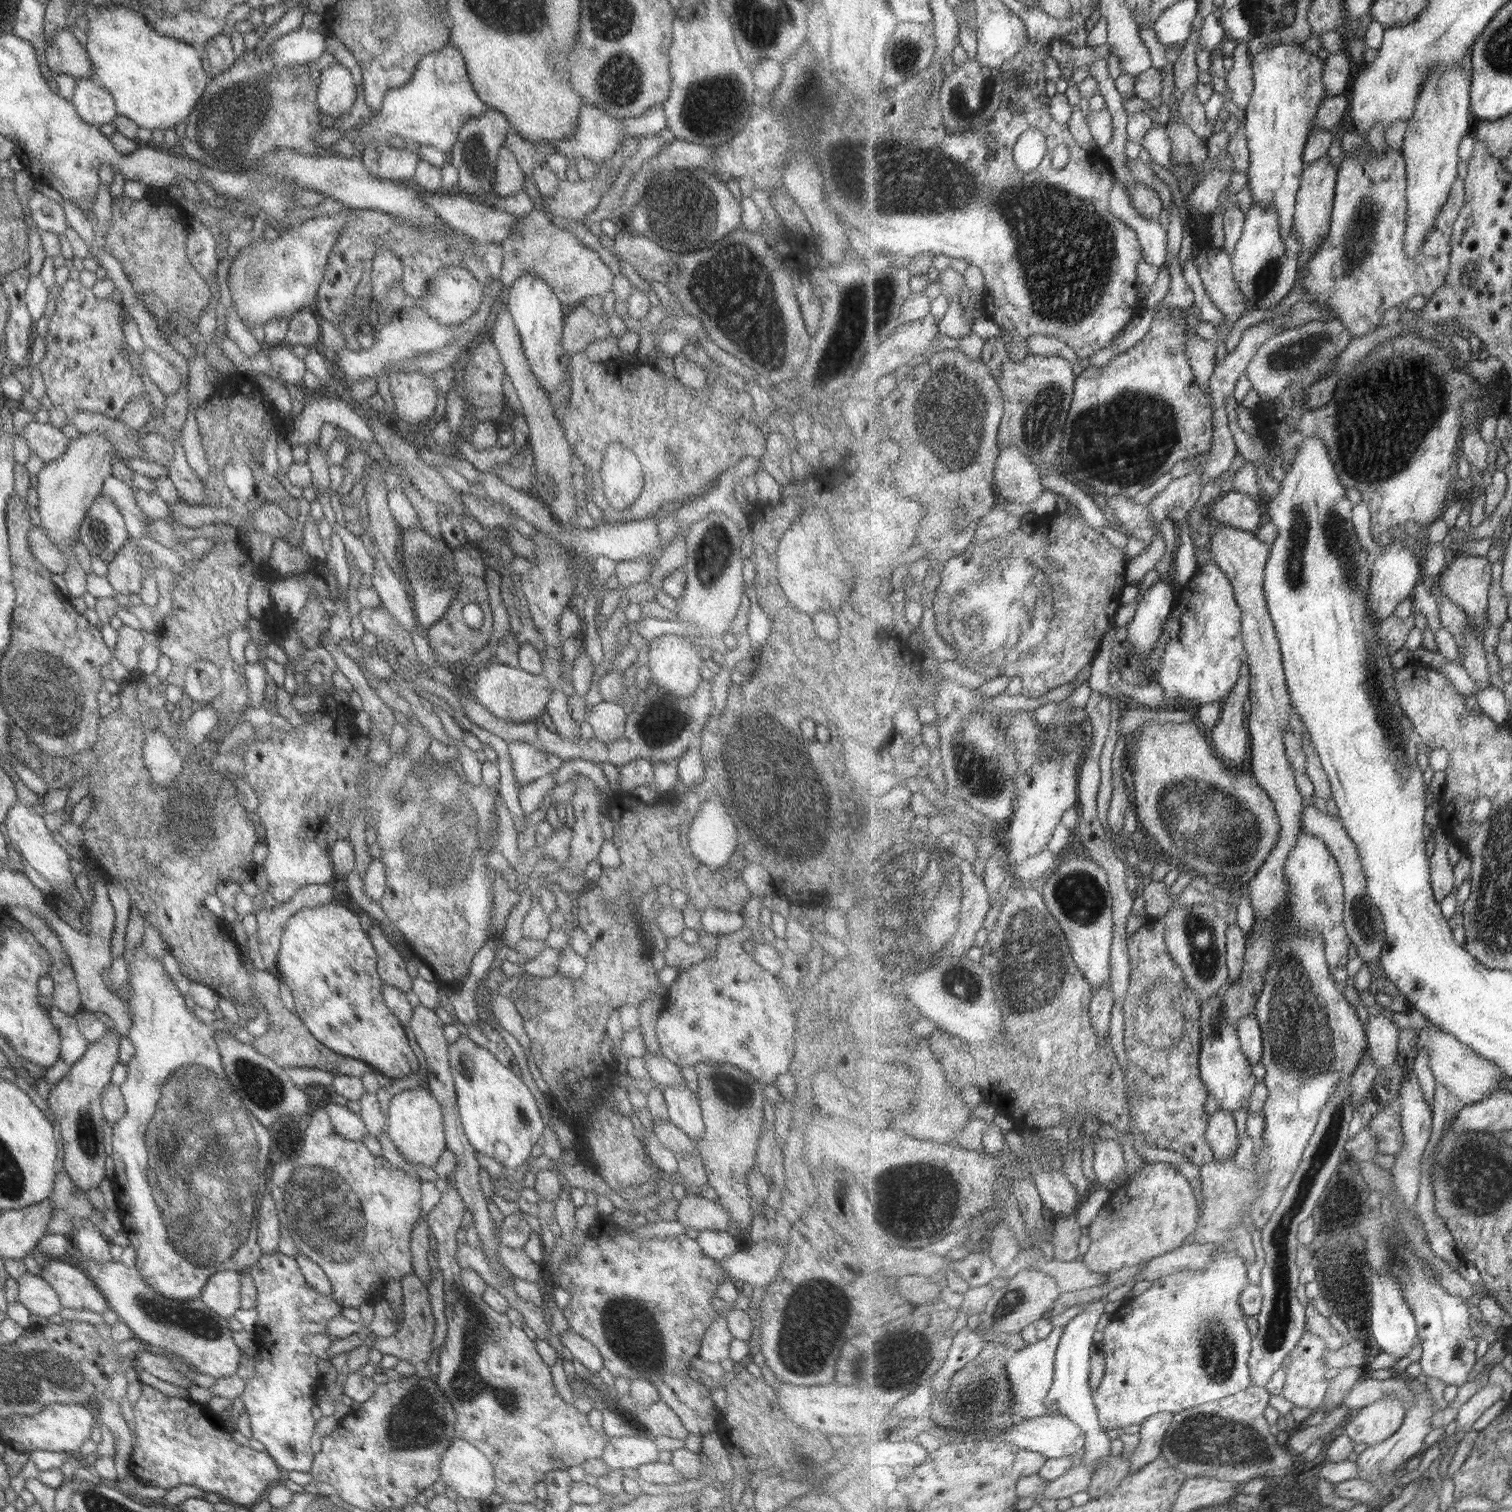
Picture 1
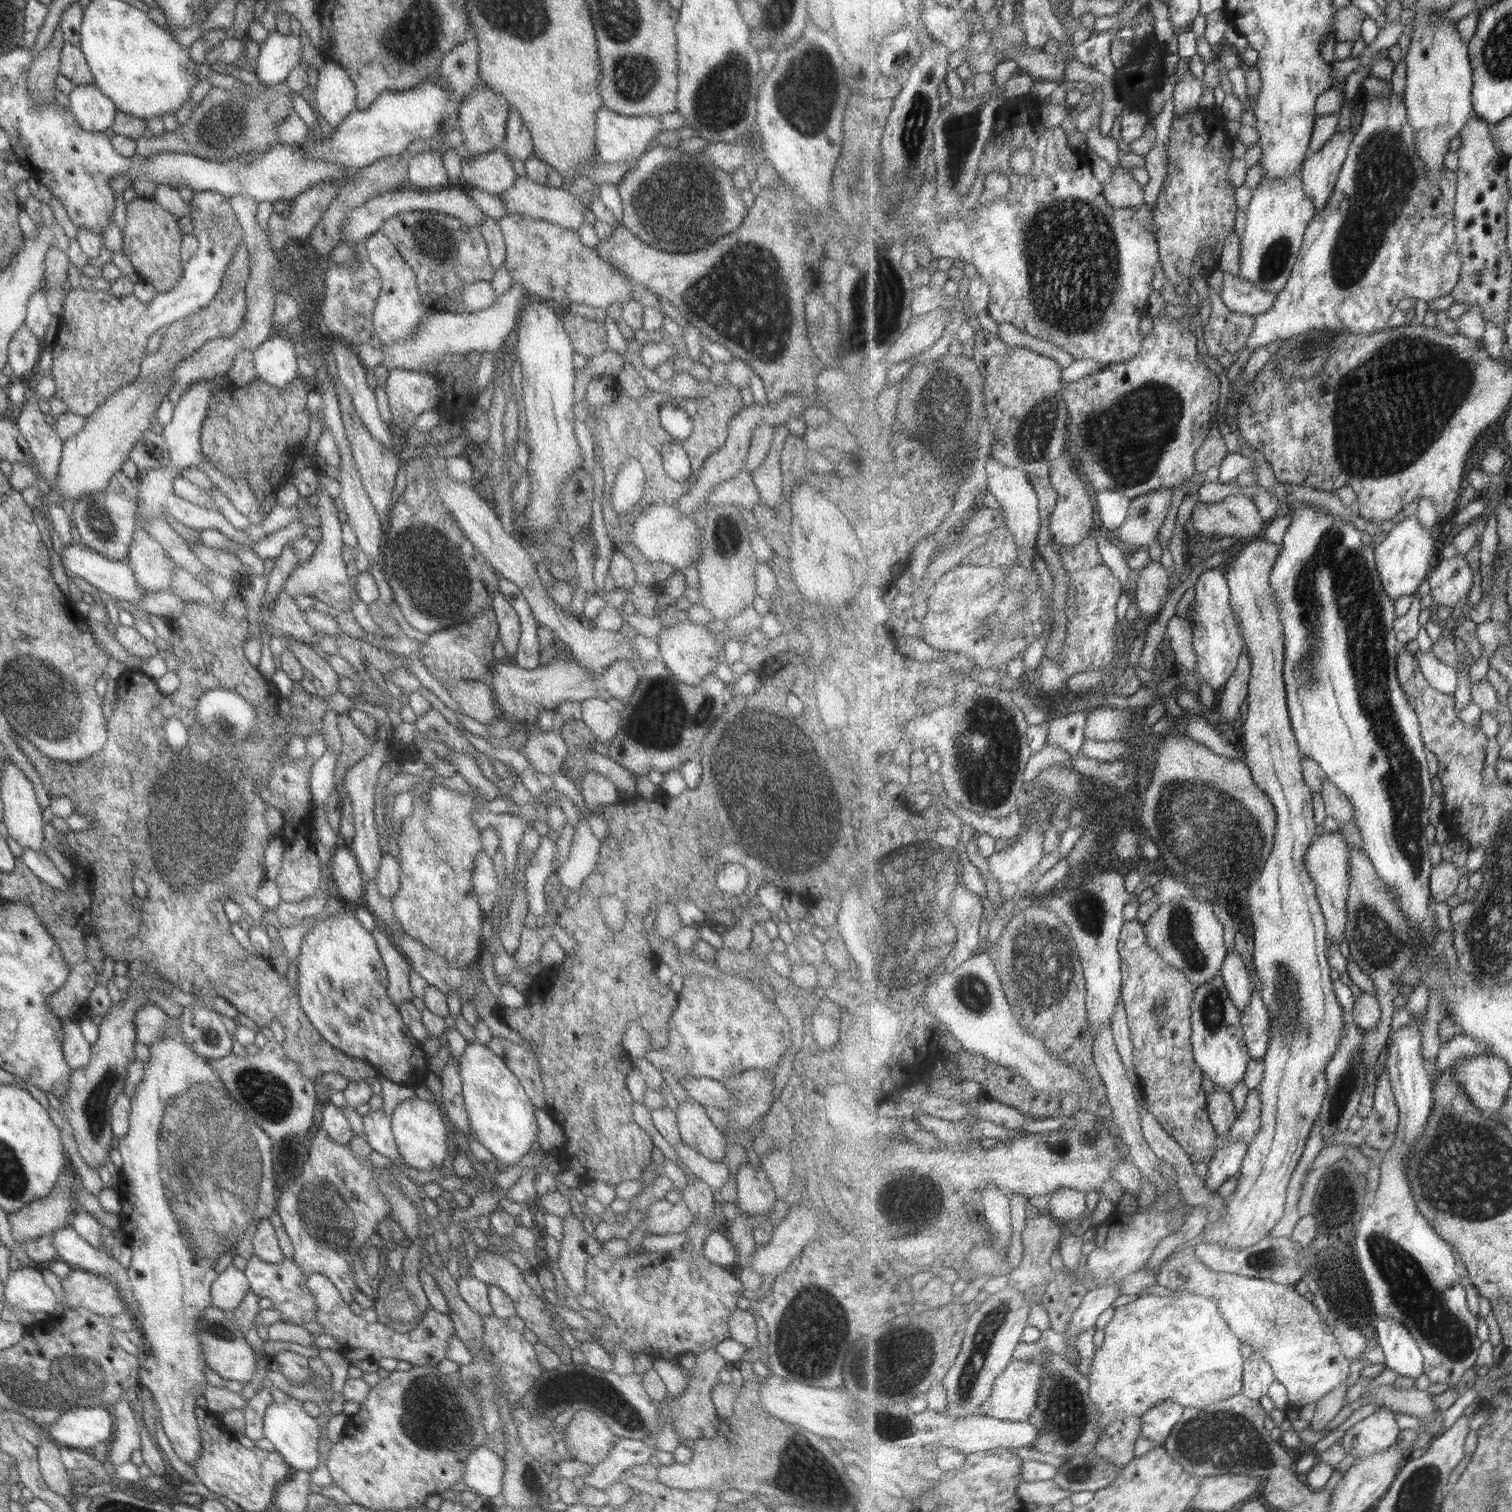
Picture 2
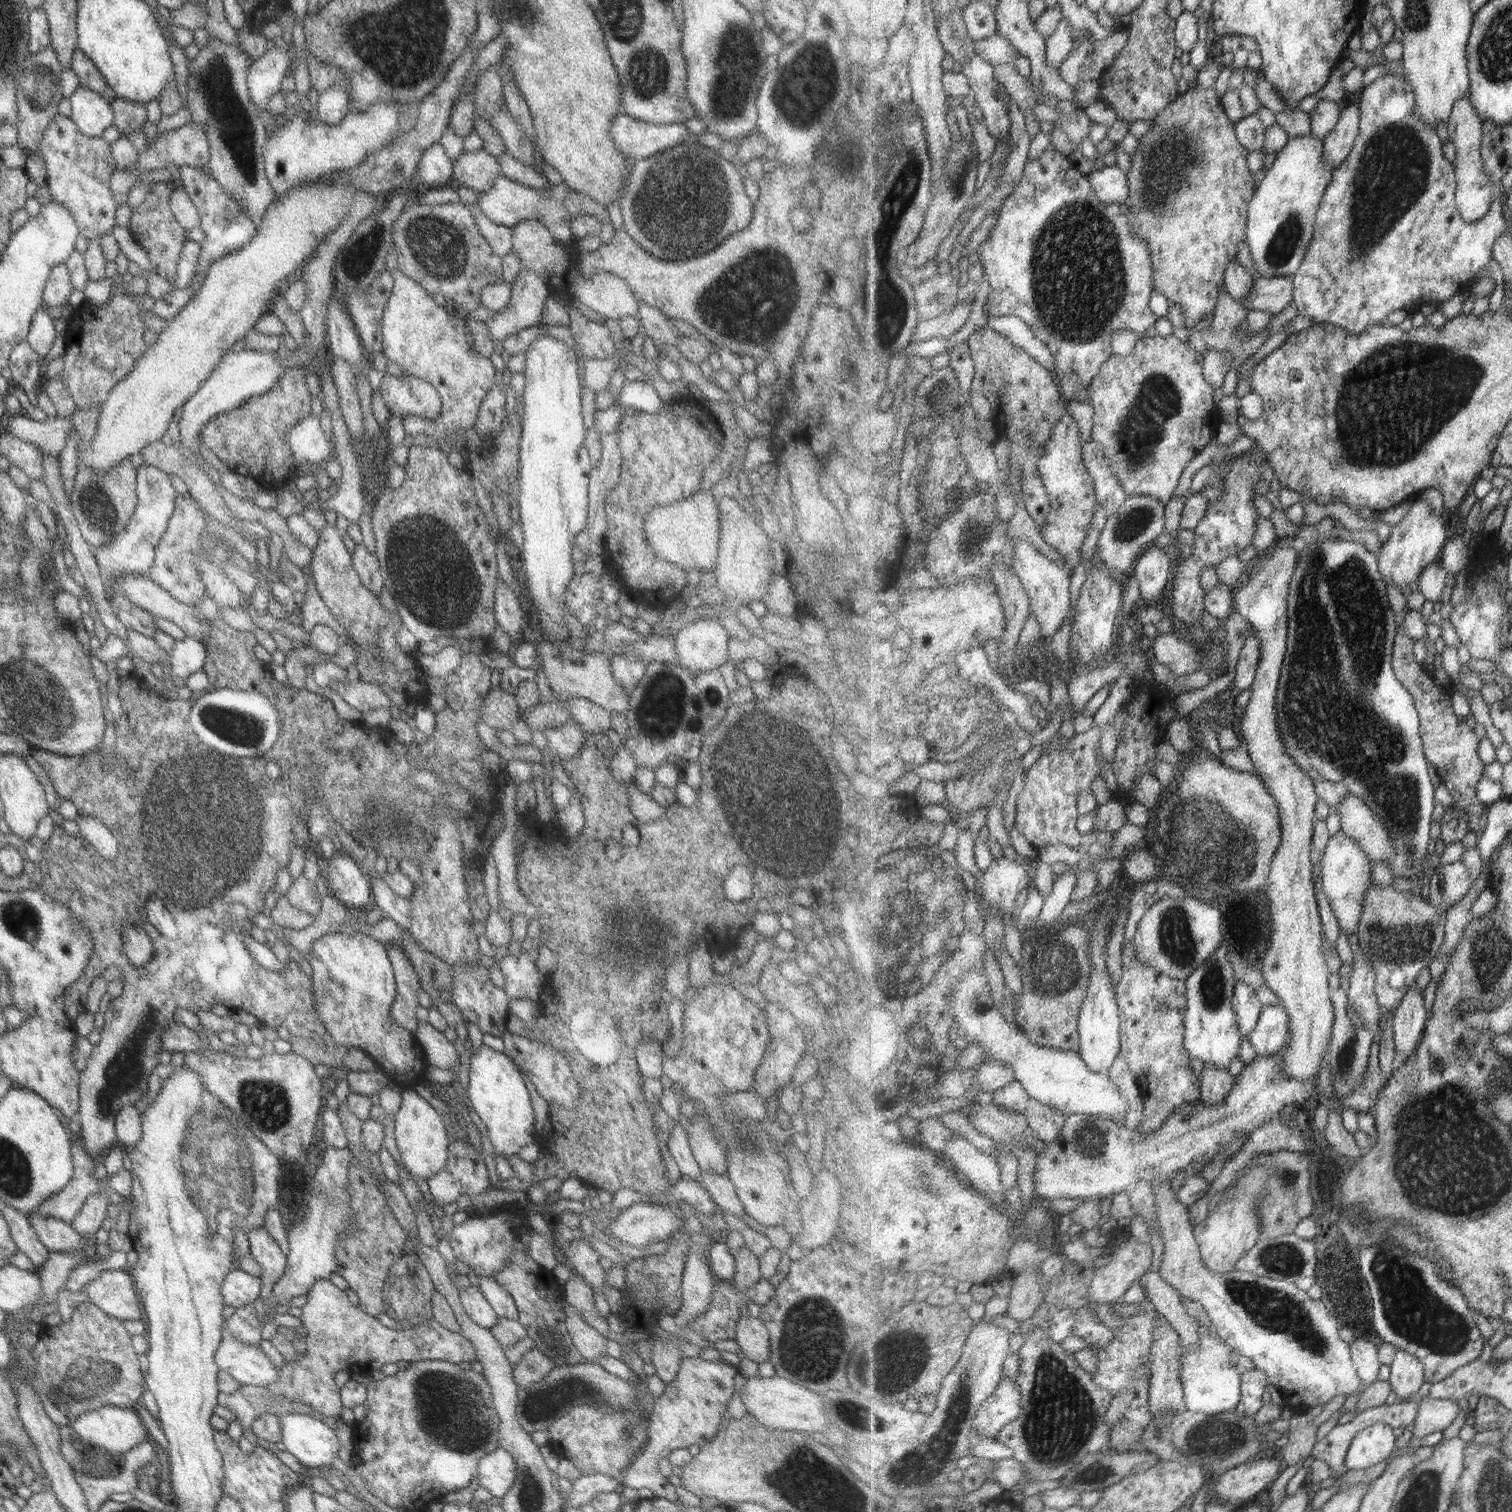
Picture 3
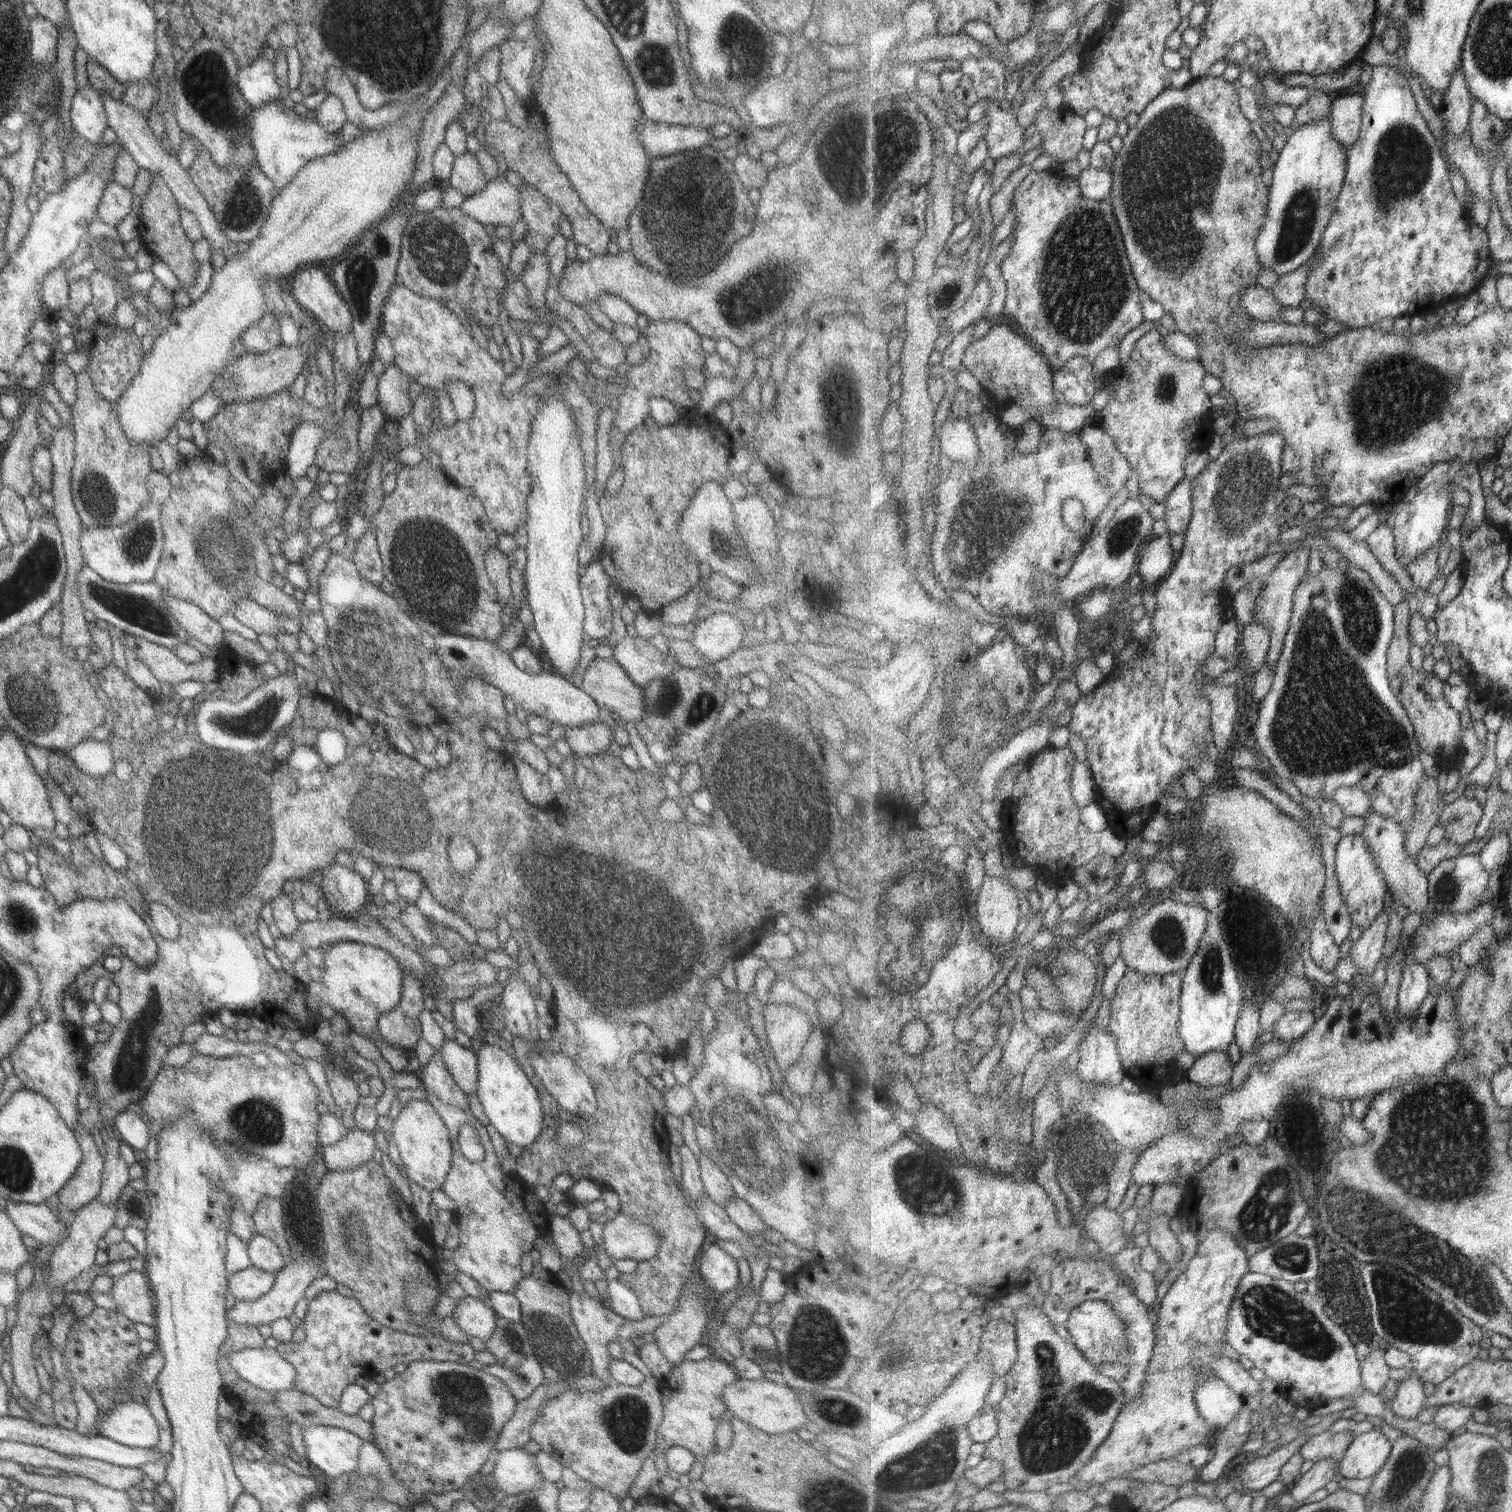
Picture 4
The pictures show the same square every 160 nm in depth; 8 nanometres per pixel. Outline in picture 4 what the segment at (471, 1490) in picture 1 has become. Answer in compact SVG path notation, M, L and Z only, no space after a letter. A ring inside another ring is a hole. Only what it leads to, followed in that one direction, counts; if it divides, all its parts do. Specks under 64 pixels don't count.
M510 1449L494 1453L492 1455L494 1465L490 1472L494 1483L509 1496L519 1494L523 1491L535 1490L541 1483L539 1467L535 1462L534 1455L528 1454L523 1449Z

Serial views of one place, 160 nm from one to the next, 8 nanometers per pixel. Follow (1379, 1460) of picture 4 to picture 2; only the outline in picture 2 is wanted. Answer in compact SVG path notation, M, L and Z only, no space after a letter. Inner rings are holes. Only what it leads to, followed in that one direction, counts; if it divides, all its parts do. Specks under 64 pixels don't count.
M1383 1407L1351 1427L1342 1444L1349 1455L1365 1459L1393 1447L1401 1431L1397 1414Z

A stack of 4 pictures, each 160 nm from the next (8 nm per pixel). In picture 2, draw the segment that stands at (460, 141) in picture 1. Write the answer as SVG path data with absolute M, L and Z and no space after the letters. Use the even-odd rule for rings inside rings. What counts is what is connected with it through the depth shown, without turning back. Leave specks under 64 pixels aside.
M480 84L479 88L462 100L458 106L457 126L462 136L462 143L467 149L467 159L501 147L508 110L507 101L501 95Z

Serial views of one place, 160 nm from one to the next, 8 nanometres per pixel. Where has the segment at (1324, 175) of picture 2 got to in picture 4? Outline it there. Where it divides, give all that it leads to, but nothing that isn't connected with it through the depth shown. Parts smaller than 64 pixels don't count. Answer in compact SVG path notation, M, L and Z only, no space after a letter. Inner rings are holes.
M1354 93L1337 96L1332 104L1330 121L1336 139L1347 148L1358 142L1362 135L1363 107L1366 96Z

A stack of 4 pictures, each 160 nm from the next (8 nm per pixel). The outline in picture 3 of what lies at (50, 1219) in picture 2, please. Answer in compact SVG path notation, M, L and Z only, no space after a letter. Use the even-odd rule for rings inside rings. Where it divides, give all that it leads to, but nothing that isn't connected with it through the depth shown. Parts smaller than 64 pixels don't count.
M81 1142L70 1143L73 1173L67 1184L56 1193L48 1196L33 1213L51 1217L68 1223L75 1218L87 1196L100 1190L101 1180L95 1176L96 1160L87 1154Z

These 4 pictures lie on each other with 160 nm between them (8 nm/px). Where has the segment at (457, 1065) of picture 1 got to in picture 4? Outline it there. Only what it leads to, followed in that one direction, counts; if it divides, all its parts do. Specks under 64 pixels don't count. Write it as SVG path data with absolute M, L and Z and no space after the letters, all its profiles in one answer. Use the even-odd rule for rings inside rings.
M497 1045L481 1046L476 1053L477 1084L476 1097L488 1124L503 1137L506 1144L523 1148L531 1144L540 1133L543 1113L542 1106L527 1076L518 1063Z

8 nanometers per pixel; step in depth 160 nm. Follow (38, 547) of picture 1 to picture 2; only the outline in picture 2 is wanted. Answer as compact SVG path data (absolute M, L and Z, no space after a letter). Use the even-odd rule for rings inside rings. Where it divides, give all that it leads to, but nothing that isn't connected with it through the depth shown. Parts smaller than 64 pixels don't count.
M75 544L63 546L59 560L61 560L61 565L65 569L75 574L75 576L83 578L87 582L87 586L105 593L109 597L114 598L114 600L126 602L127 604L136 604L145 595L132 575L132 570L127 567L123 560L107 559L88 550L86 547Z

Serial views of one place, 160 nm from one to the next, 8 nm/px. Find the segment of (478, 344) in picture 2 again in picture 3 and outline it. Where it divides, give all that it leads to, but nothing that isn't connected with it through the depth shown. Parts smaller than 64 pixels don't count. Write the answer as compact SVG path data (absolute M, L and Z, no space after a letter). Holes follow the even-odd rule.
M519 269L511 283L507 306L485 323L491 340L501 340L533 325L539 325L541 310L549 290L540 276L527 269Z

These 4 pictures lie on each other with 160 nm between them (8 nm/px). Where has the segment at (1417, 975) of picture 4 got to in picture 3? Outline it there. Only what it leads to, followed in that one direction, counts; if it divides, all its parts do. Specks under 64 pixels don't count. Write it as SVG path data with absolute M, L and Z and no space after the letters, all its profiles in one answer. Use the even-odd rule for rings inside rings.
M1413 985L1392 1015L1399 1065L1406 1063L1414 1055L1422 1041L1427 1020L1425 998L1421 990Z

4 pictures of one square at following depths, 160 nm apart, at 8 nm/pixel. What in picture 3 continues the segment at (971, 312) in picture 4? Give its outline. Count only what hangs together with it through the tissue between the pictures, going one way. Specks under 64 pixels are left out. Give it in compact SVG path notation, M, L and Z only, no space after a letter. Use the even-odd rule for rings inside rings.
M965 306L959 307L959 312L951 312L949 316L941 316L919 324L919 328L915 328L913 338L917 343L935 336L944 337L947 340L953 334L957 334L967 324L967 320L969 320L969 312L965 310Z

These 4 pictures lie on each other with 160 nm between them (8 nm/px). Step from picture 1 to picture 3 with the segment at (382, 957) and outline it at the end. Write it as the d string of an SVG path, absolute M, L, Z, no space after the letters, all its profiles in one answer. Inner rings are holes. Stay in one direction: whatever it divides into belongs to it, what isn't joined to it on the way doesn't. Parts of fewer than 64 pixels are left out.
M387 943L384 947L396 988L388 1015L391 1023L413 1036L418 1022L415 1017L415 1008L418 1005L417 990L419 990L420 982L411 964L397 946L390 946Z

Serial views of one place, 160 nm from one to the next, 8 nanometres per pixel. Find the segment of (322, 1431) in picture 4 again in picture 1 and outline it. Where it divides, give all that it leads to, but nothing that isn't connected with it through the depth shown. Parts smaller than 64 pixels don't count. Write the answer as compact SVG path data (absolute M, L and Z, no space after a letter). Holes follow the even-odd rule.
M279 1252L263 1254L248 1266L247 1271L256 1292L254 1308L258 1317L253 1335L258 1362L253 1364L252 1378L244 1381L239 1400L243 1404L243 1412L247 1414L251 1438L263 1445L263 1451L275 1461L278 1468L289 1472L309 1472L314 1453L309 1442L316 1422L310 1414L310 1408L315 1404L315 1392L324 1385L321 1384L321 1376L317 1369L318 1358L311 1353L301 1337L316 1332L325 1334L325 1324L333 1316L341 1314L342 1306L331 1296L323 1296L311 1288L302 1277L296 1260L290 1256Z

